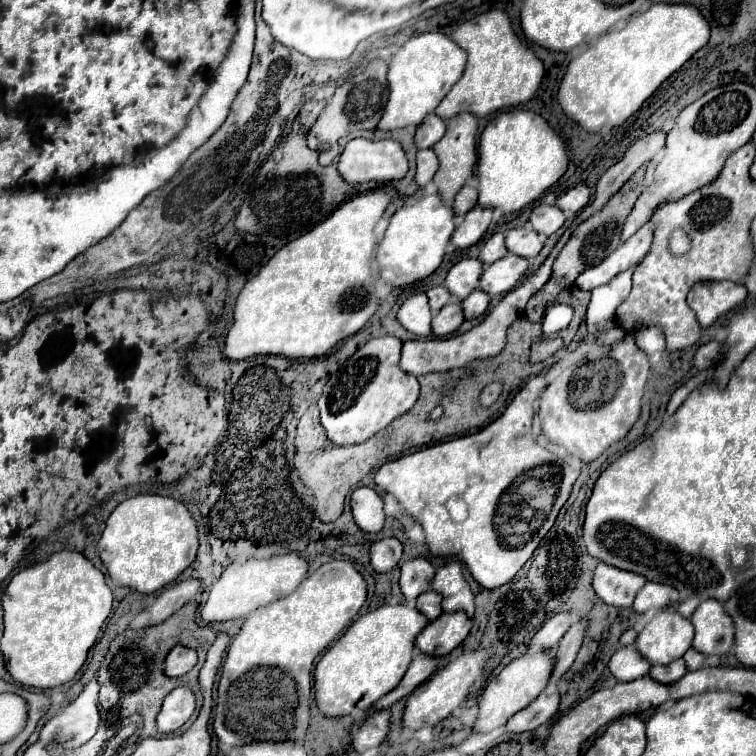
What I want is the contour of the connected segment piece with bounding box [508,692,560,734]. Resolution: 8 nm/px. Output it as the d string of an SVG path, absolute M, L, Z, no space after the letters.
M542 692L528 708L516 712L508 720L508 732L510 734L522 734L526 730L534 730L546 722L552 722L556 718L560 706L560 694L558 692Z

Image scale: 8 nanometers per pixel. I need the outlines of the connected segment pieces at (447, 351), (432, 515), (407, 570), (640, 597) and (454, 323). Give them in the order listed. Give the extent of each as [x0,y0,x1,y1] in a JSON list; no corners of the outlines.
[[400,234,566,376],[376,434,580,588],[400,558,434,602],[632,582,678,614],[432,304,464,336]]

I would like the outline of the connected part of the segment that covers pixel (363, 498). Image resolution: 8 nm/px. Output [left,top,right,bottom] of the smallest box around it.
[352,488,384,532]

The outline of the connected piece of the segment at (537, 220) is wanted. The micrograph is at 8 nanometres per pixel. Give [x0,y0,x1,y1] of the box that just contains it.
[530,204,566,236]

